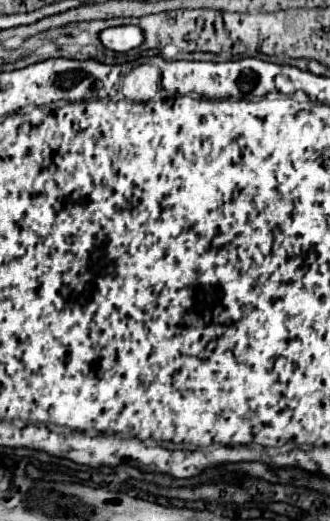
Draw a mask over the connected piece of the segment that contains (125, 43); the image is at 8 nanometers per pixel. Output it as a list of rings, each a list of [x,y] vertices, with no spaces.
[[[117,26],[101,32],[101,42],[115,52],[127,52],[131,48],[137,48],[141,46],[143,38],[145,36],[139,26]]]

